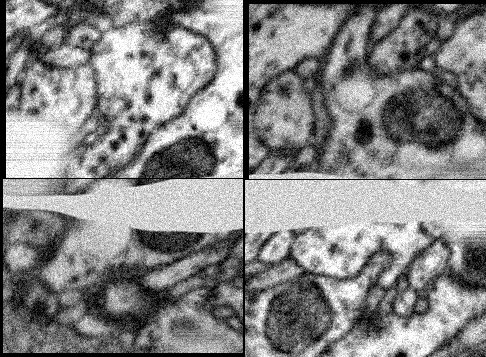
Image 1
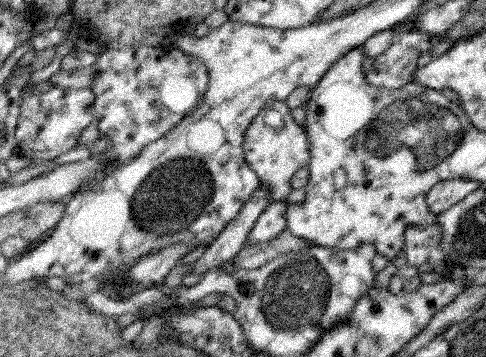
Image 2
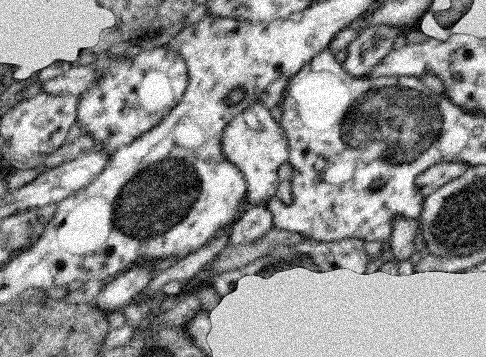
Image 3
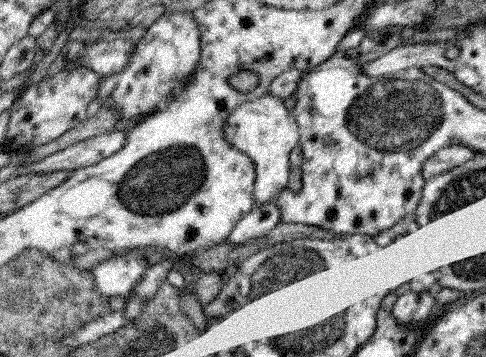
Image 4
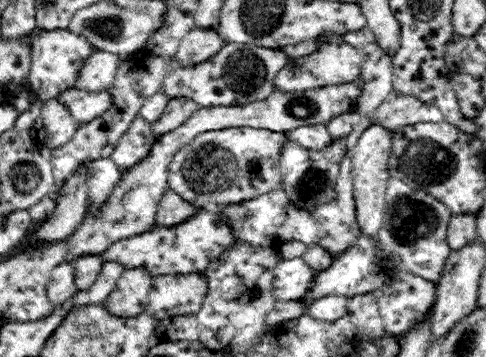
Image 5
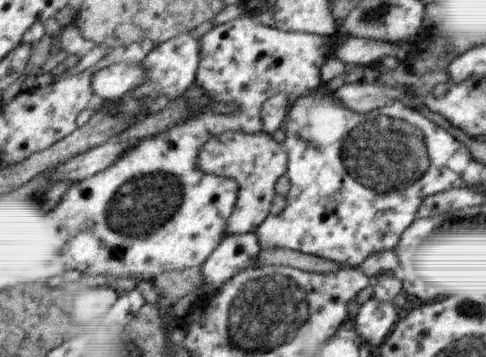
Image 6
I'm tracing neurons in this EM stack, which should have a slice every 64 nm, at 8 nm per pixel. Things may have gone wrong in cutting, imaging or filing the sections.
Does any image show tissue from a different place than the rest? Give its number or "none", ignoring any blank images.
5

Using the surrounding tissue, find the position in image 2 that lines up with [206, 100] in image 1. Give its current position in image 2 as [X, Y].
[200, 124]

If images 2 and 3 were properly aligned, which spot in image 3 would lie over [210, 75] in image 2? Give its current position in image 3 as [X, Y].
[188, 75]

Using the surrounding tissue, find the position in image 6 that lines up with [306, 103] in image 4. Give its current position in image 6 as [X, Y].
[294, 133]

